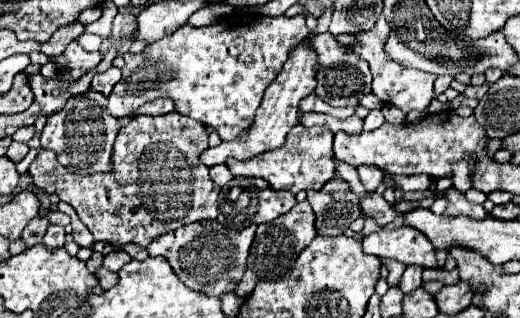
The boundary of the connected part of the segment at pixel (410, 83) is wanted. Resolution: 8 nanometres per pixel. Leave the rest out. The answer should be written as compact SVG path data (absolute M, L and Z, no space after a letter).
M380 18L380 22L374 26L374 30L370 32L362 32L356 34L358 44L350 46L354 52L358 52L364 60L368 60L370 70L372 70L372 94L376 94L384 104L392 104L396 108L400 108L402 112L410 112L410 110L426 110L430 100L434 98L434 74L426 74L422 70L414 70L414 68L406 68L398 62L394 62L382 48L382 38L386 38L386 20Z

